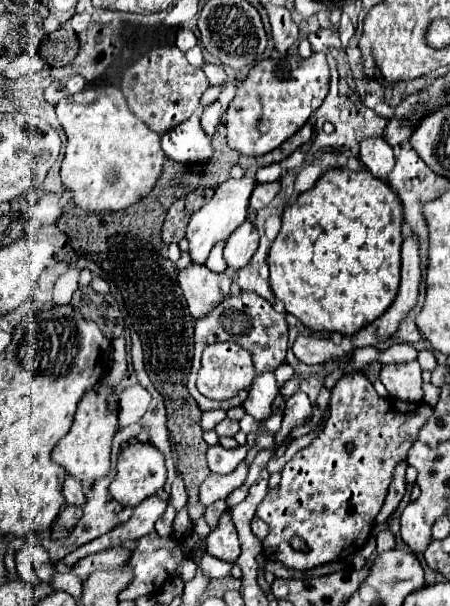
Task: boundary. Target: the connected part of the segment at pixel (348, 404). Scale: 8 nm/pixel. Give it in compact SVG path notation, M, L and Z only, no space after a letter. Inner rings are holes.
M363 372L343 376L331 390L331 416L325 430L305 448L301 448L281 470L281 484L271 488L267 496L255 510L255 516L269 524L269 536L263 542L263 554L267 560L279 560L291 570L311 570L315 566L345 560L353 554L365 534L365 542L373 530L375 516L379 514L383 500L387 496L395 466L407 460L407 452L413 446L419 430L427 424L433 408L425 402L403 402L397 398L377 396L373 384ZM343 442L353 442L353 452L343 448ZM301 536L305 540L305 550L293 550L289 540Z

